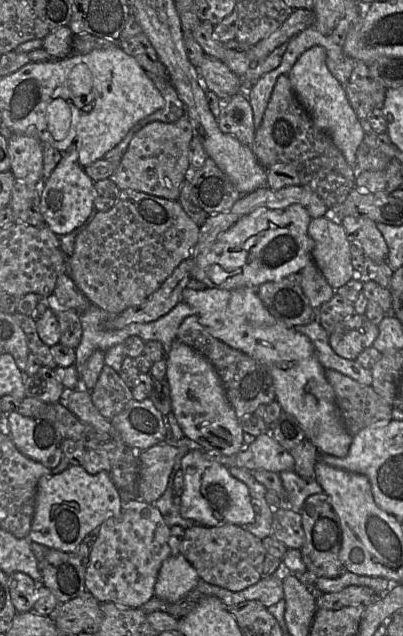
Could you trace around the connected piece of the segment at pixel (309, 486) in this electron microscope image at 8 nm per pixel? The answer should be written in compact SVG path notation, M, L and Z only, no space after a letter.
M281 471L279 476L285 489L285 502L288 507L300 512L305 500L323 492L322 487L314 478L302 478L294 471Z

